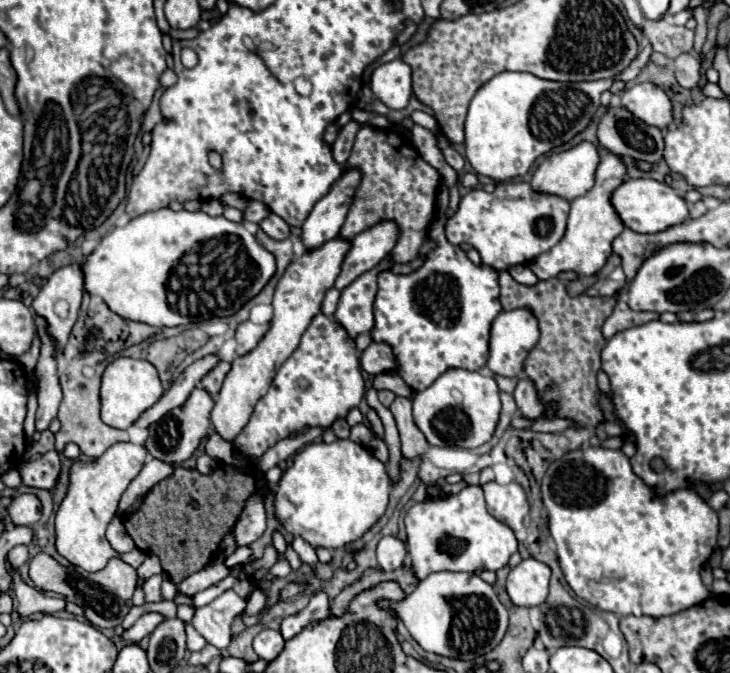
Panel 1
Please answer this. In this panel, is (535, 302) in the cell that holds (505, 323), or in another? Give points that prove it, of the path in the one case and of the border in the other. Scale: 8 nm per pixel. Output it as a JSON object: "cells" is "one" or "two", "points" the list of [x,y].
{"cells":"two","points":[[503,309],[505,311],[512,311],[525,308],[530,310],[536,317],[539,326],[539,342],[535,345],[535,348],[532,348],[528,356]]}

